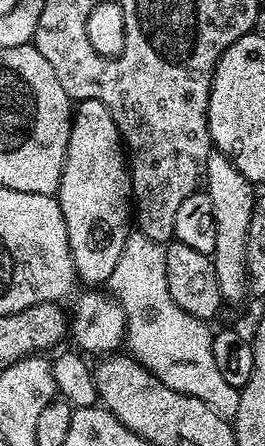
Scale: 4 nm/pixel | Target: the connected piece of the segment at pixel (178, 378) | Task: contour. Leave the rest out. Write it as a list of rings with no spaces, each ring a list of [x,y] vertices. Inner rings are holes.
[[[138,231],[128,232],[121,259],[117,259],[117,267],[113,267],[109,282],[110,296],[125,315],[126,348],[131,348],[128,349],[130,356],[161,379],[165,387],[186,397],[201,399],[209,411],[234,422],[239,390],[225,383],[217,359],[213,359],[212,326],[189,315],[189,311],[181,311],[181,307],[173,303],[173,295],[169,295],[169,279],[165,279],[166,254],[164,242],[149,239],[149,235]]]

